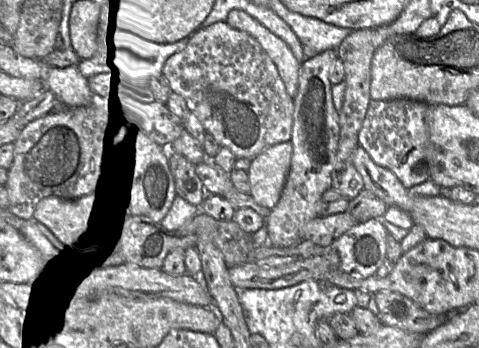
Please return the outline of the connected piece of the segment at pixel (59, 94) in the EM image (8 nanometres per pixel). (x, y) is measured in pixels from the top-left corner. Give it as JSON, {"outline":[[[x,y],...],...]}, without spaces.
{"outline":[[[78,66],[66,68],[49,67],[43,84],[67,108],[93,104],[88,80],[80,73]]]}

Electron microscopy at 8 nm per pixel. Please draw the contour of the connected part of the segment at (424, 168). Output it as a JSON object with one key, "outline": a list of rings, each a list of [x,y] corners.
{"outline":[[[406,98],[371,99],[358,133],[358,143],[371,159],[392,171],[407,189],[430,180],[433,146],[426,123],[427,108],[424,102]]]}

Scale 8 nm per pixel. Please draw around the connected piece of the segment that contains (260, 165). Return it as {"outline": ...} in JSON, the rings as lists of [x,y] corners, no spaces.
{"outline":[[[291,141],[274,144],[252,158],[248,172],[249,194],[261,206],[273,209],[277,204],[292,157]]]}

